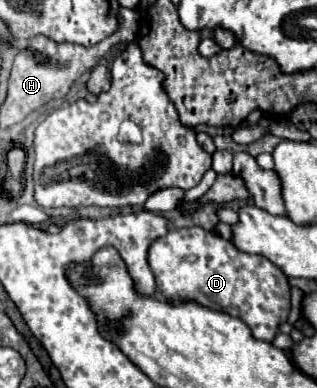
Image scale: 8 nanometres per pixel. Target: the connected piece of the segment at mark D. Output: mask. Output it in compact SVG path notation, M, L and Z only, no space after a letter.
M199 226L171 230L165 238L157 238L149 248L149 266L155 274L157 290L165 300L195 300L205 308L235 316L249 326L257 340L273 342L273 338L279 334L279 326L287 322L291 312L289 282L275 264L271 264L265 256L247 256L247 252L239 252L235 244L221 238L217 232L207 232Z

